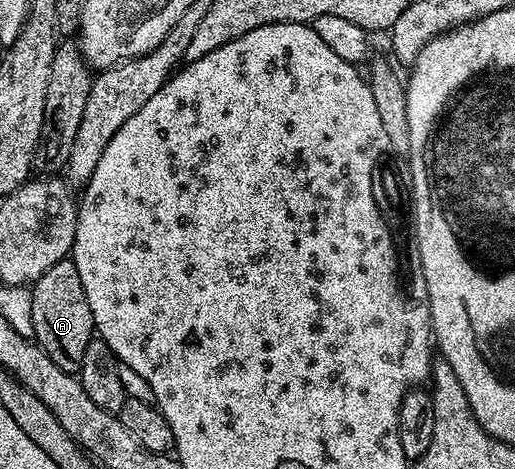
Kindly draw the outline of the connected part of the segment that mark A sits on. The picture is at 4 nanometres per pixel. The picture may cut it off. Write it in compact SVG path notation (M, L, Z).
M72 260L59 264L51 264L39 280L32 283L31 289L31 324L33 338L63 372L74 376L80 375L83 356L87 353L87 344L95 337L91 304L87 304L87 296L83 292L83 284L79 284L79 272Z

